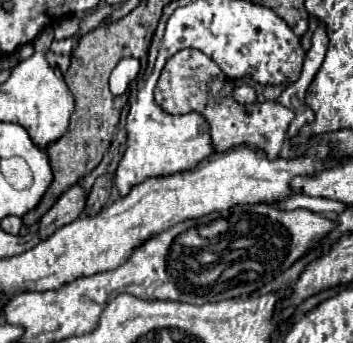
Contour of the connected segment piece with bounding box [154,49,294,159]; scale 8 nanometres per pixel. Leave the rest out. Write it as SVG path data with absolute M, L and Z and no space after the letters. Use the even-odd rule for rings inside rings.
M182 49L174 57L170 57L166 67L162 69L154 95L166 113L172 115L184 115L190 111L202 113L210 123L212 145L216 151L228 151L236 145L246 143L264 149L268 157L274 159L278 157L286 139L288 125L294 119L294 111L286 109L278 101L252 103L252 105L236 103L232 97L230 81L222 75L220 67L198 49Z

